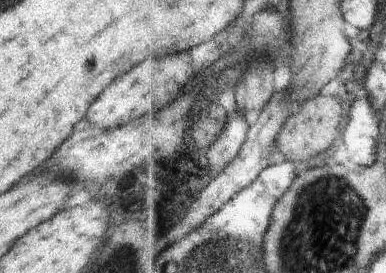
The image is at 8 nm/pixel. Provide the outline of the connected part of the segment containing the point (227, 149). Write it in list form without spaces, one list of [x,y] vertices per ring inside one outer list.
[[[237,108],[229,113],[229,120],[220,139],[208,150],[211,166],[225,169],[241,153],[251,128],[244,113],[238,112]]]

